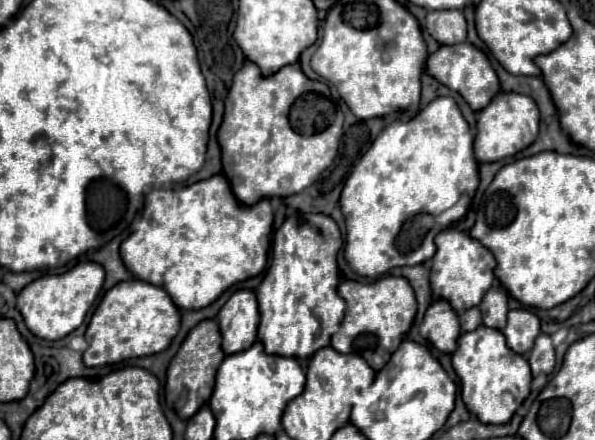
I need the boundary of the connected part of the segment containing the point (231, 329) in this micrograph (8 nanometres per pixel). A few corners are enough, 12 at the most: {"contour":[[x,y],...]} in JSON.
{"contour":[[238,289],[216,317],[226,355],[256,341],[254,291]]}

